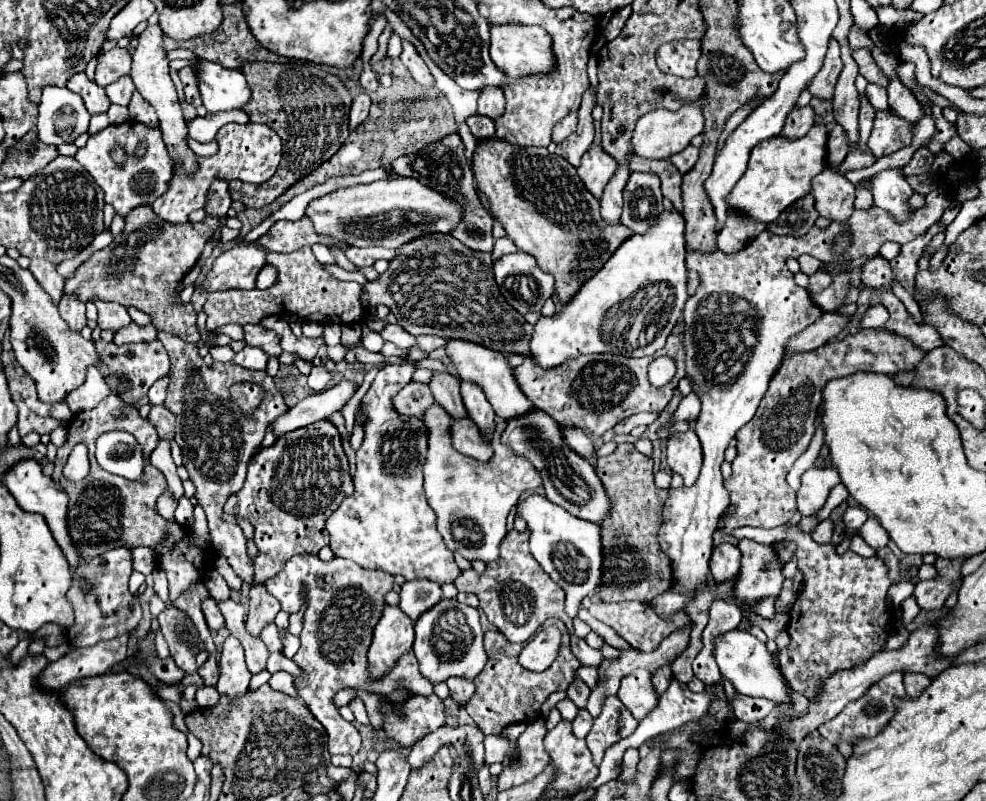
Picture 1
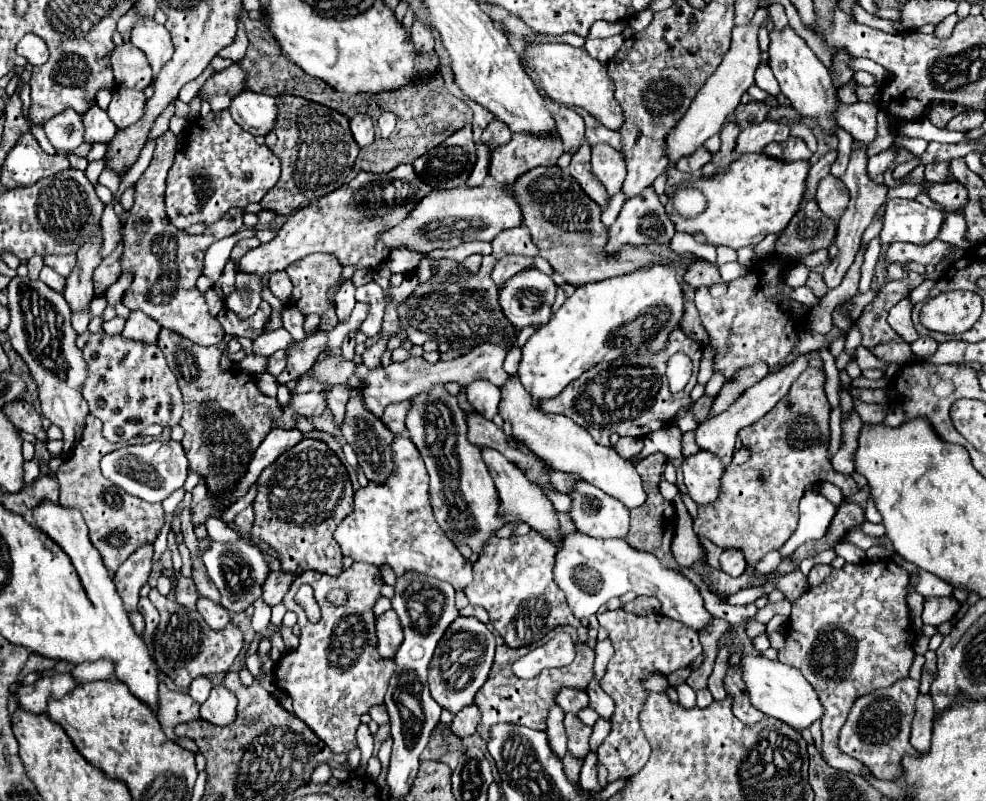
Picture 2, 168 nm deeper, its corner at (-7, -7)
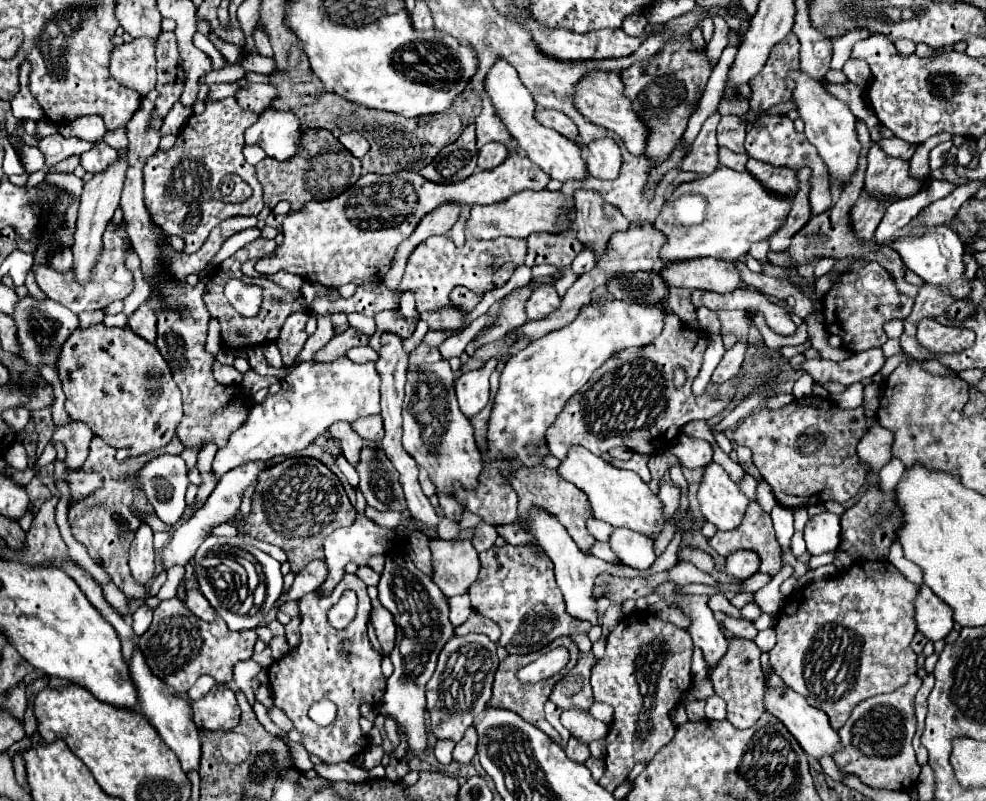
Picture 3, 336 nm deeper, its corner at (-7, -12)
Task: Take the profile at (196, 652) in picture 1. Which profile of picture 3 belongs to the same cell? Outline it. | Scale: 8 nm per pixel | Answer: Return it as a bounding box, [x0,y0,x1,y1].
[137,599,255,695]

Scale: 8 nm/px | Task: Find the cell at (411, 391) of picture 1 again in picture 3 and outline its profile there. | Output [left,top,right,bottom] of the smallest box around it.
[353,415,385,445]

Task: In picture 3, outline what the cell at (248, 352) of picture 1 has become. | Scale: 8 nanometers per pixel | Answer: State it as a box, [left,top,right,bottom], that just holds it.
[277,311,309,365]

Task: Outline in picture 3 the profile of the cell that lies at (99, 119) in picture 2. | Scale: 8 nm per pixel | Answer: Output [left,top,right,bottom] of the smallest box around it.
[81,141,117,173]

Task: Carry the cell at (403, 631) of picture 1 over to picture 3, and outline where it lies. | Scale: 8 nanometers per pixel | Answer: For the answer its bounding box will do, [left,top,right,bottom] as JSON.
[371,607,395,655]

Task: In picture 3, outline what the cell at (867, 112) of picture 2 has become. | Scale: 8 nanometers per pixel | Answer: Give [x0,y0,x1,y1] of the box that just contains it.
[865,143,919,199]

